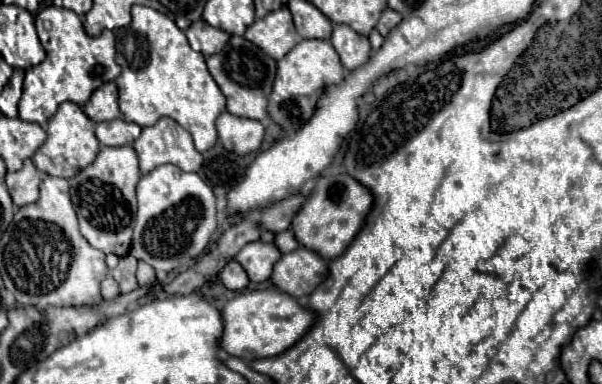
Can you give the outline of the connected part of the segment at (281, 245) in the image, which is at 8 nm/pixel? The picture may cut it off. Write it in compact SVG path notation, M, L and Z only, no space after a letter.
M286 229L286 231L282 231L280 235L276 235L274 243L278 245L278 249L280 249L282 253L288 253L288 251L294 251L294 249L298 249L298 245L300 245L300 243L296 241L296 237L294 237L292 229Z

